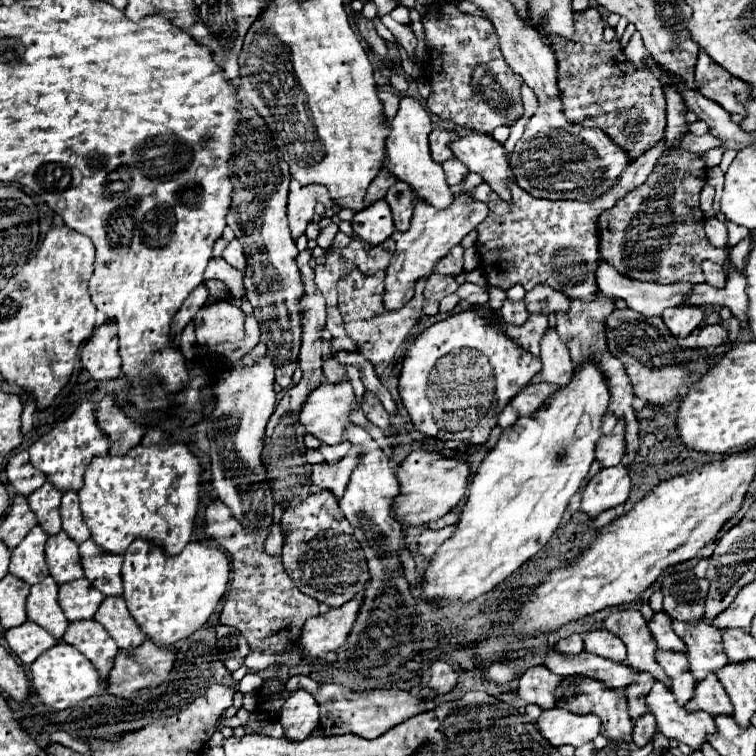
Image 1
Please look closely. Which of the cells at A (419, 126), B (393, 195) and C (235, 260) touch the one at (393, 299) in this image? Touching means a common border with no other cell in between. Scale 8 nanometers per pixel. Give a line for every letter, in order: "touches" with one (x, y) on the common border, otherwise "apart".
A: touches (435, 206)
B: touches (410, 220)
C: apart

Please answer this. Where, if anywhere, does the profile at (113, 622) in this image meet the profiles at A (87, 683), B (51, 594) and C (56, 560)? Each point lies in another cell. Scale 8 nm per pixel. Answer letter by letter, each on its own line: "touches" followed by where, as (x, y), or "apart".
A: apart
B: apart
C: apart

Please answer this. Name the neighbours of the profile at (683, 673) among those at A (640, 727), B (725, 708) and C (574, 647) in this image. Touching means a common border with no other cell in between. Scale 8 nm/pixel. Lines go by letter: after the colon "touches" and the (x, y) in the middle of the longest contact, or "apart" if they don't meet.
A: apart
B: touches (693, 695)
C: apart

